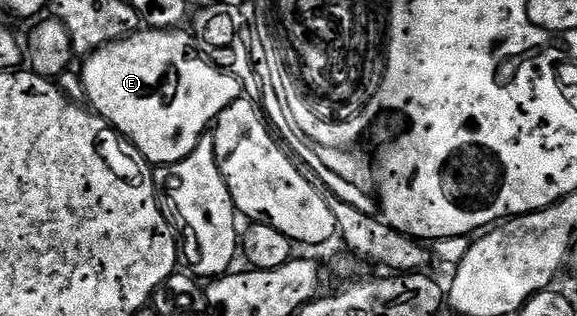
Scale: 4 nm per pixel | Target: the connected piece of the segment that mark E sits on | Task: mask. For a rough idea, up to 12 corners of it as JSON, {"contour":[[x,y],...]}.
{"contour":[[190,31],[82,61],[86,103],[147,161],[208,135],[243,81]]}

